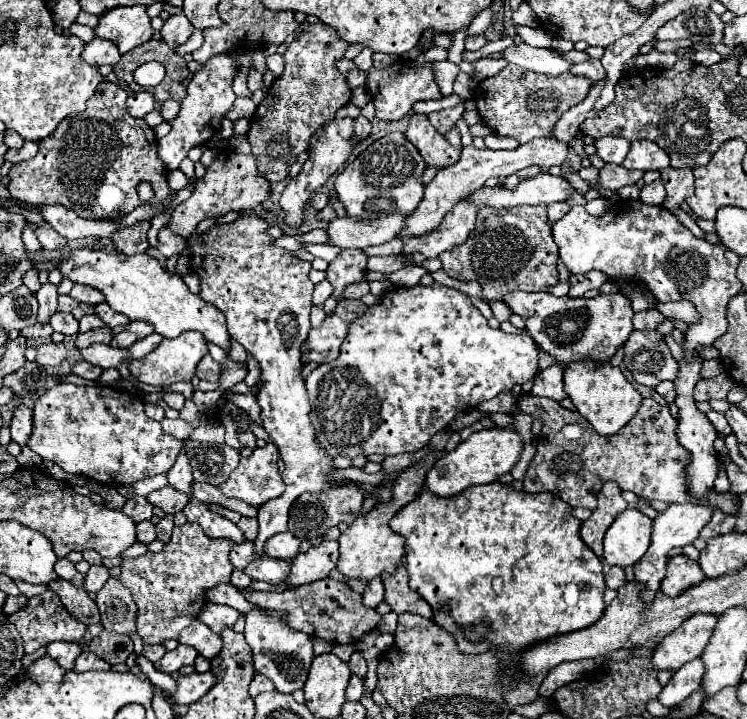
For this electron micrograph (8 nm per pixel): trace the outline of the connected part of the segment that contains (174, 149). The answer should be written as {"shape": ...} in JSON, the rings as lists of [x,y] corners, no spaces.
{"shape":[[[213,56],[213,60],[209,60],[209,64],[203,66],[195,74],[195,78],[191,80],[191,84],[187,88],[187,98],[181,102],[181,112],[179,112],[177,120],[171,124],[171,132],[167,136],[159,138],[157,152],[169,172],[179,168],[181,160],[187,156],[187,152],[193,146],[205,144],[221,128],[221,120],[223,120],[225,112],[233,106],[233,100],[237,98],[231,88],[235,74],[237,74],[237,62],[231,56]]]}

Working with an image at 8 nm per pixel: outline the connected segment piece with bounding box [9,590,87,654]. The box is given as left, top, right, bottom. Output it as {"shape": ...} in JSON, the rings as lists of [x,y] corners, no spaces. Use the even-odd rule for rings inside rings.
{"shape":[[[47,590],[47,592],[39,594],[39,596],[29,598],[29,604],[23,610],[11,614],[9,620],[13,620],[13,624],[17,626],[21,638],[25,642],[25,652],[29,652],[29,654],[35,652],[41,646],[47,646],[47,644],[55,642],[55,640],[79,642],[83,638],[83,634],[85,634],[85,628],[87,628],[85,624],[81,624],[79,620],[69,616],[67,608],[61,604],[61,600],[51,590]]]}

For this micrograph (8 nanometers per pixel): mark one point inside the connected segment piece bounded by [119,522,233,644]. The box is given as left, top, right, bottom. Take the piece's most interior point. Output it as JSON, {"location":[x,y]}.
{"location":[169,588]}

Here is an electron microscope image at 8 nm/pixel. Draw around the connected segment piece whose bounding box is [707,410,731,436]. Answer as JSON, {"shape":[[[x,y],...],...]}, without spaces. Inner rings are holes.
{"shape":[[[709,410],[709,412],[707,412],[707,418],[713,422],[713,426],[717,428],[719,434],[723,434],[723,436],[731,434],[731,428],[727,426],[727,420],[725,420],[723,414],[719,414],[719,412],[715,412],[715,410]]]}

